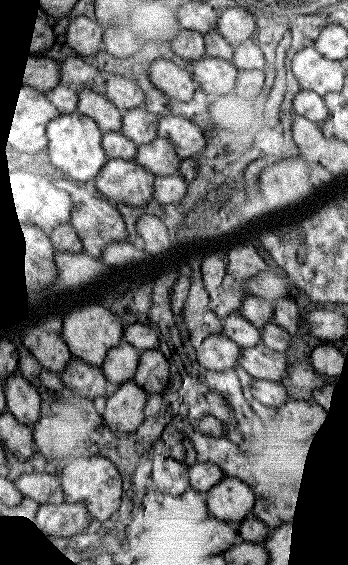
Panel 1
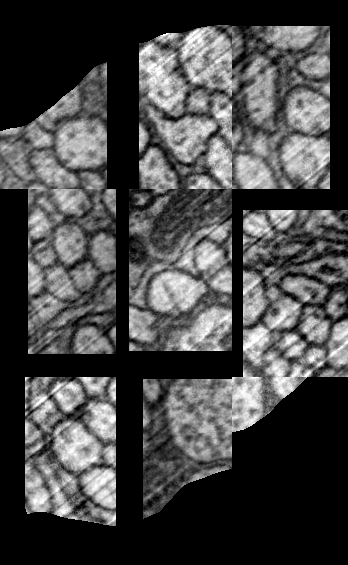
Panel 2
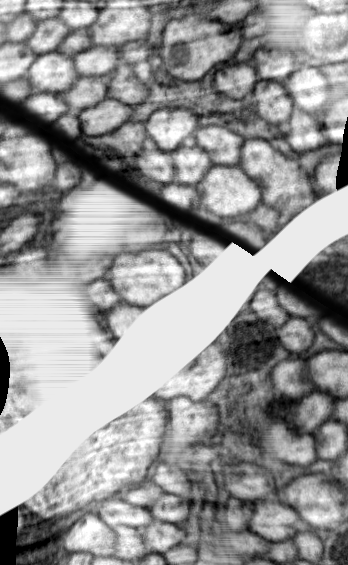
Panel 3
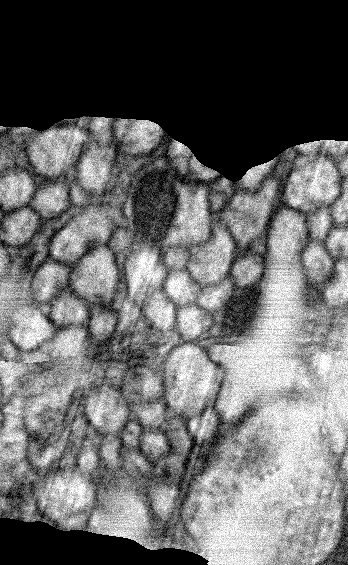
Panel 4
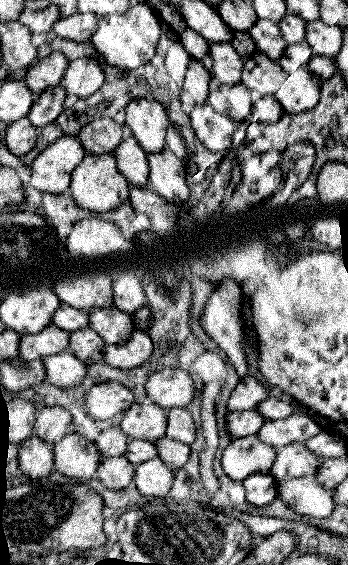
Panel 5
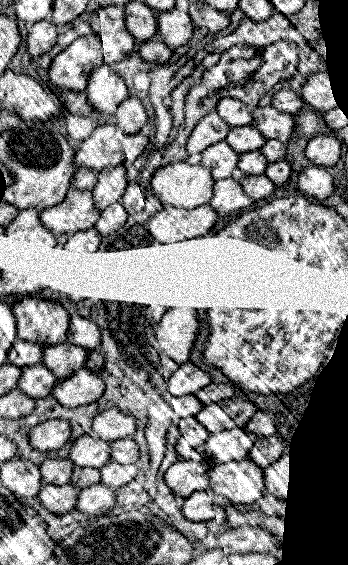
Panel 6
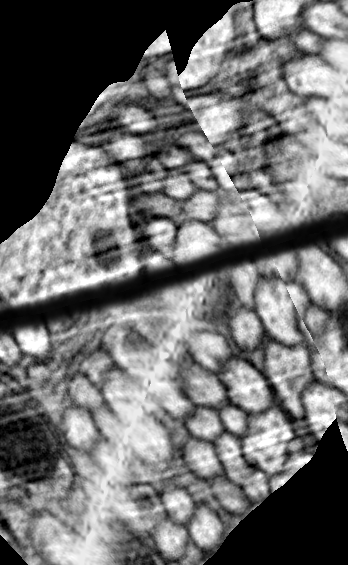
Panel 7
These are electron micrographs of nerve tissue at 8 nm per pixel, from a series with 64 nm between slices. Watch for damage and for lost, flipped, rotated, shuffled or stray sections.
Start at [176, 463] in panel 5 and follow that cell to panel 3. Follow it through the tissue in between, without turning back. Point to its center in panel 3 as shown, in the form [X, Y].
[247, 545]

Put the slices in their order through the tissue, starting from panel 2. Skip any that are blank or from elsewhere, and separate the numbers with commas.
2, 6, 1, 5, 7, 4, 3

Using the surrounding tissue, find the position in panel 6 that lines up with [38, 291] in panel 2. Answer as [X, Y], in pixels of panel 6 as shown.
[121, 495]

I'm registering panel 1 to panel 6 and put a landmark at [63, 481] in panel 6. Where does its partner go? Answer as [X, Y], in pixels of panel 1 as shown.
[205, 40]

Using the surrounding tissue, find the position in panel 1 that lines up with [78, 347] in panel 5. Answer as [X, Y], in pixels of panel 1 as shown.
[127, 118]

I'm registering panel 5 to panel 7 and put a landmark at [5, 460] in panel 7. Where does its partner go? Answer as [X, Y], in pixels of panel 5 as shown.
[173, 564]

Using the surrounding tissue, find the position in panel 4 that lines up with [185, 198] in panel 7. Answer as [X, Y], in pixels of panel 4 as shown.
[161, 435]

